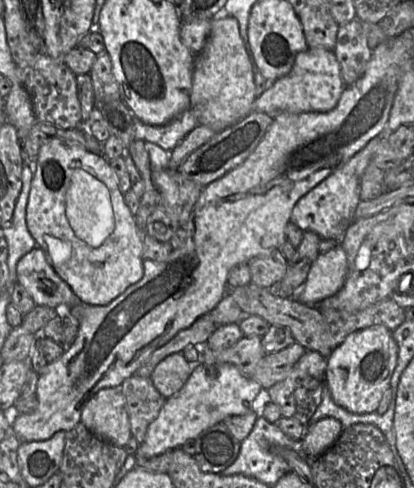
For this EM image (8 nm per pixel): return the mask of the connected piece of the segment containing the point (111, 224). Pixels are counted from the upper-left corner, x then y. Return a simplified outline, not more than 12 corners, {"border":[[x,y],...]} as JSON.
{"border":[[52,140],[26,224],[82,303],[143,277],[143,234],[102,153]]}

